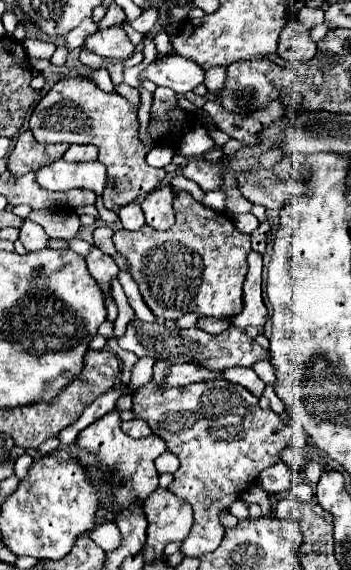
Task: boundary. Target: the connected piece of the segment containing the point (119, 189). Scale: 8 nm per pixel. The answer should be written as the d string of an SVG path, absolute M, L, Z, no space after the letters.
M67 77L55 83L49 93L37 103L29 119L29 129L39 143L85 143L99 147L99 161L107 167L109 181L115 183L103 193L103 203L107 209L115 209L133 203L139 197L155 190L165 178L163 168L152 168L145 157L149 147L145 147L139 137L137 113L119 93L103 93L91 81L81 77Z

